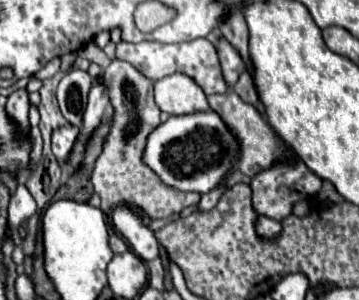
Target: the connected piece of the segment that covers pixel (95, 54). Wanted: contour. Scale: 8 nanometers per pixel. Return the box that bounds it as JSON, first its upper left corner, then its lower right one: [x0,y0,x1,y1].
[78,44,112,68]

